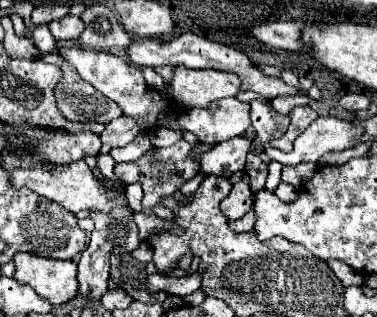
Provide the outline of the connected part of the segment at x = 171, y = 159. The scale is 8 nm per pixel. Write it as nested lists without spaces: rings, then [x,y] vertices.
[[[184,139],[178,141],[172,147],[151,148],[144,154],[144,157],[137,162],[122,162],[116,163],[114,167],[114,179],[120,179],[122,183],[130,185],[130,183],[140,183],[144,189],[144,213],[152,213],[150,207],[158,205],[162,195],[172,195],[174,191],[180,189],[182,183],[186,183],[188,179],[192,179],[196,175],[196,165],[198,159],[190,159],[190,151],[194,147],[190,143],[186,143]]]

